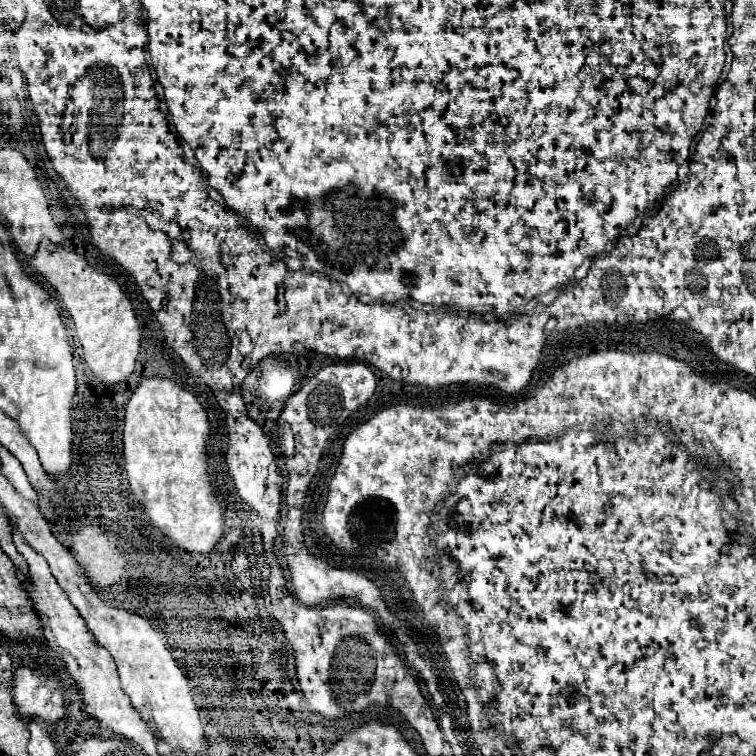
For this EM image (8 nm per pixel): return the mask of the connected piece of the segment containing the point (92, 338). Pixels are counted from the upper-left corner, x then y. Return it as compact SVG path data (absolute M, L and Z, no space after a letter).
M42 240L36 256L30 258L30 266L40 272L60 294L62 304L76 324L84 360L94 376L106 386L116 386L118 382L126 380L134 372L136 356L140 350L140 326L120 284L112 276L94 270L76 252L56 246L48 240Z

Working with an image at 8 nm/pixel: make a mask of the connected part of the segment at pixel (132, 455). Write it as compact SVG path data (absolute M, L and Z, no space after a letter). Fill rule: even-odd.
M144 378L132 392L126 404L124 416L123 458L128 472L128 484L134 498L144 506L152 526L162 530L166 538L186 552L208 554L224 532L224 516L220 502L212 494L208 464L206 464L206 440L208 440L208 418L200 402L182 386L168 378Z

